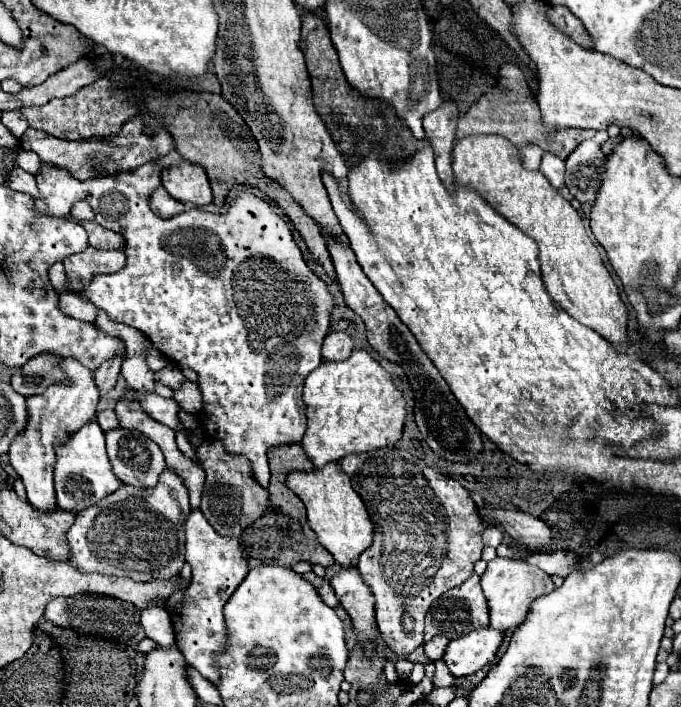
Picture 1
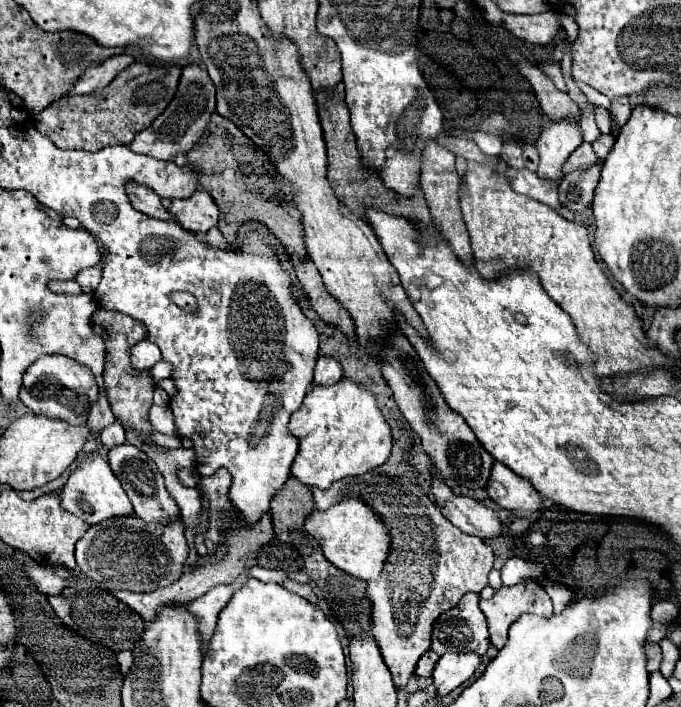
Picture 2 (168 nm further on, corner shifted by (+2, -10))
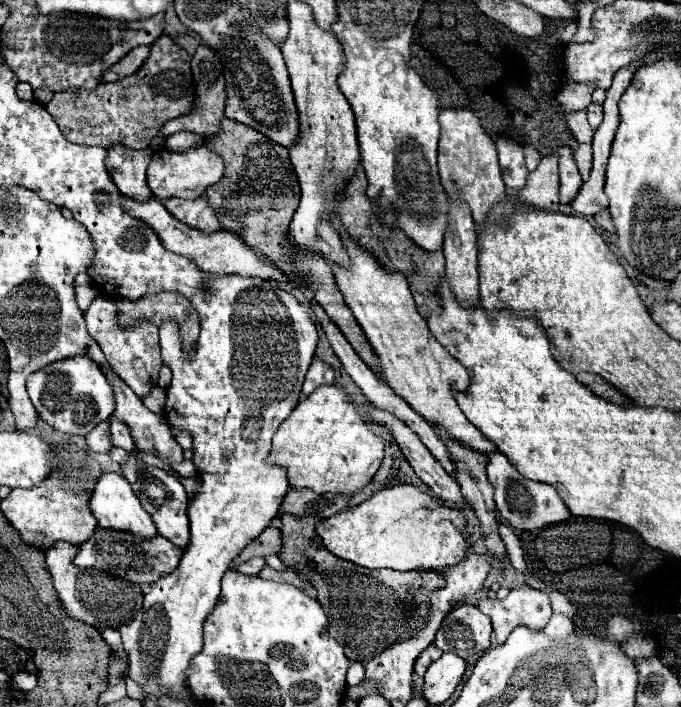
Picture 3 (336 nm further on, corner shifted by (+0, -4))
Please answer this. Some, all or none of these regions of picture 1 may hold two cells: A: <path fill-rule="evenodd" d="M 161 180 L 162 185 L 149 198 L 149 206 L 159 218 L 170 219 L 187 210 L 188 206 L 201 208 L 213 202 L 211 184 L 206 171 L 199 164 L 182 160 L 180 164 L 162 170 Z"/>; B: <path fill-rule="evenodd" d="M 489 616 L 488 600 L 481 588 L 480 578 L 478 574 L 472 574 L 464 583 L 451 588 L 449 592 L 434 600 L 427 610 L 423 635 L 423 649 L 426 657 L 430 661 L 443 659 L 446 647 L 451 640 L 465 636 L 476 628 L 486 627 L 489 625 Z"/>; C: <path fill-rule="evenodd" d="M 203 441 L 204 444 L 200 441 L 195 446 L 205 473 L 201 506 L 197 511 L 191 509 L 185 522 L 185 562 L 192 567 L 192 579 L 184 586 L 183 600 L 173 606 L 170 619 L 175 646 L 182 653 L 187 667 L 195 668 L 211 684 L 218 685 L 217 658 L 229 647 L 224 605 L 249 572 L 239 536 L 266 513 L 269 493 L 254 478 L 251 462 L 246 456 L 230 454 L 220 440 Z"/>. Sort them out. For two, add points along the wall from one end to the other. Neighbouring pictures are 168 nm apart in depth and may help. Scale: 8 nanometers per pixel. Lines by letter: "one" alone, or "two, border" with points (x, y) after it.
A: two, border (161, 186), (169, 195), (188, 205)
B: two, border (450, 640), (445, 635), (436, 634), (423, 643)
C: two, border (198, 509), (219, 533), (238, 539)

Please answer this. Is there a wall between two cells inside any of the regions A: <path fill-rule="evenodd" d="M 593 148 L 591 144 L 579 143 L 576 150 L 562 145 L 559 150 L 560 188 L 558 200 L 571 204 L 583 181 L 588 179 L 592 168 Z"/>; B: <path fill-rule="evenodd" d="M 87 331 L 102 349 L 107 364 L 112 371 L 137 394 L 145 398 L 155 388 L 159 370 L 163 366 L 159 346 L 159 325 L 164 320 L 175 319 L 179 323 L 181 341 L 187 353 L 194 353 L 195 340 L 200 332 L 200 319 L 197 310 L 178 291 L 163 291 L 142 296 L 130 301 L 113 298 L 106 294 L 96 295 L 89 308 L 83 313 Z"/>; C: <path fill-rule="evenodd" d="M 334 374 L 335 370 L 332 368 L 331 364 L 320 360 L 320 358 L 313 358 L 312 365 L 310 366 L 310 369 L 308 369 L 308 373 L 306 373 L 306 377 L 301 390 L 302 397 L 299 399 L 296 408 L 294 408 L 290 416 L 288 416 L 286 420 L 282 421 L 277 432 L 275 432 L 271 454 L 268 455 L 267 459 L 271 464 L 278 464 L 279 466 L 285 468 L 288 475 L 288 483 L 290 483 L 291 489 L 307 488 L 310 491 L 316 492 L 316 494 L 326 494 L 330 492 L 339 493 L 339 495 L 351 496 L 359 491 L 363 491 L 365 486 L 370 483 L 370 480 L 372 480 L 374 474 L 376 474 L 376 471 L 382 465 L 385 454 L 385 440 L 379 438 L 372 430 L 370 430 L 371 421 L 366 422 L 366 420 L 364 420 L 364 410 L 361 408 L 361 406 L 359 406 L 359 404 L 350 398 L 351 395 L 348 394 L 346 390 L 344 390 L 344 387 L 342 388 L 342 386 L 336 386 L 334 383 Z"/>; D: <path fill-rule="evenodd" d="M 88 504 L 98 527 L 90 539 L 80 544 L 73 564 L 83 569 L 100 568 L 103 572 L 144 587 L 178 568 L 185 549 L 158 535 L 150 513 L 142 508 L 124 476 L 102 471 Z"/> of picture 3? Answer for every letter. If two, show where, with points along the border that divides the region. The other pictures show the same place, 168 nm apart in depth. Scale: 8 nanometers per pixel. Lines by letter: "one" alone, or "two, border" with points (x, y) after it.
A: two, border (573, 150), (572, 157), (579, 176), (583, 180)
B: two, border (116, 298), (118, 321), (123, 326), (129, 326), (139, 320), (148, 319), (158, 327)
C: two, border (334, 384), (324, 383), (307, 395), (302, 396)
D: two, border (98, 527), (121, 529), (141, 537), (157, 535)

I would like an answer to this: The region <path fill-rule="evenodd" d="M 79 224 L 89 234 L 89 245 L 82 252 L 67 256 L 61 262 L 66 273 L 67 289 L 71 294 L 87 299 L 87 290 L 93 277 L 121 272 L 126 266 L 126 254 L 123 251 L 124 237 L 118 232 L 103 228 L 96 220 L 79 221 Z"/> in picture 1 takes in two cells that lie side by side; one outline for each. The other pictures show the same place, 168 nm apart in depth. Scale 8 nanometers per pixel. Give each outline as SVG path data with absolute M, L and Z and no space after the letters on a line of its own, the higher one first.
M79 221L84 230L89 234L89 245L95 248L105 250L120 250L124 246L124 237L116 231L103 228L96 222L92 221Z
M88 245L82 252L61 260L67 279L67 289L71 294L87 299L87 290L93 277L116 274L126 266L123 249L105 250Z

